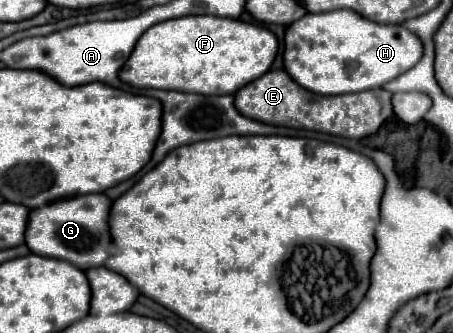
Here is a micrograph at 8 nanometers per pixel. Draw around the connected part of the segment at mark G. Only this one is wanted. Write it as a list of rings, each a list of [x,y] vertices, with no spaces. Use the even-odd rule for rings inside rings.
[[[104,193],[60,199],[56,203],[38,207],[28,219],[26,245],[36,255],[64,259],[82,271],[90,267],[102,267],[112,253],[112,235],[108,225],[110,207],[112,199]]]

